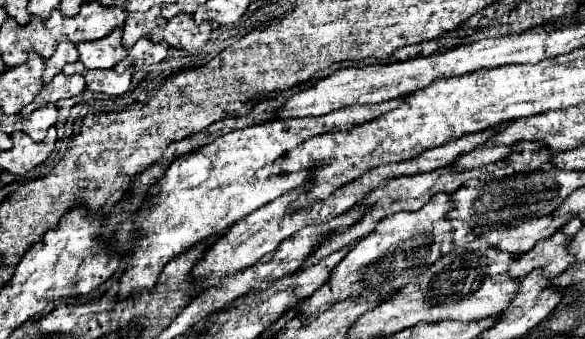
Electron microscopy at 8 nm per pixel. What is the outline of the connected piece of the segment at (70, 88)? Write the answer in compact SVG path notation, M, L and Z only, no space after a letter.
M56 74L54 80L50 84L44 84L40 94L34 98L32 104L24 106L24 110L20 112L20 116L28 116L30 112L34 112L38 106L46 106L52 102L58 102L62 98L72 98L76 94L80 94L84 90L84 78L80 74L74 76L64 76L64 74Z

